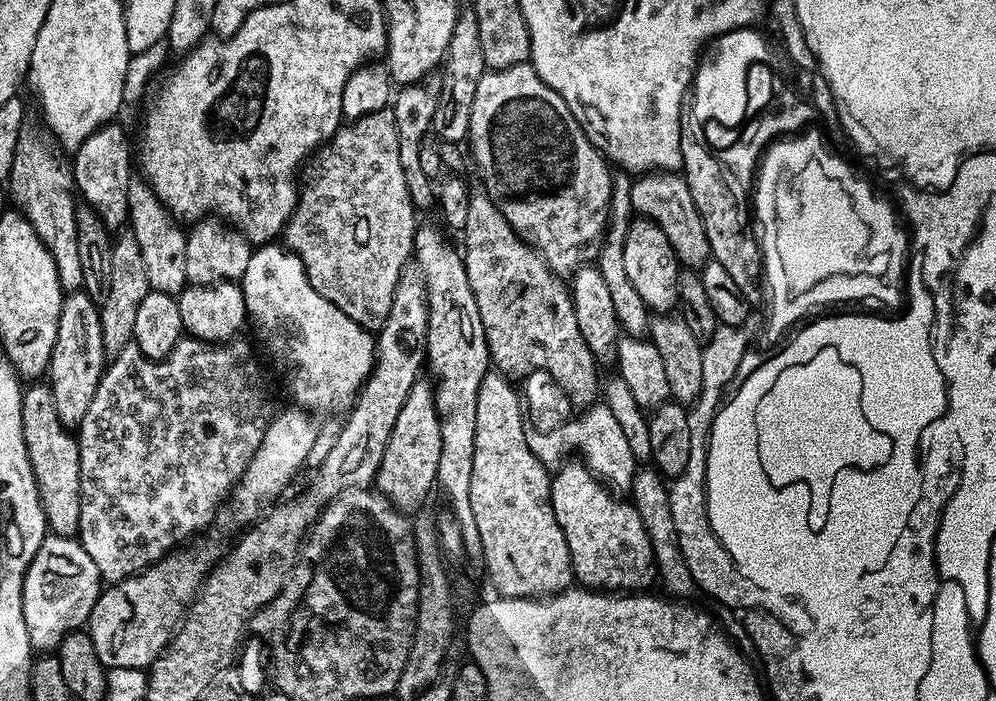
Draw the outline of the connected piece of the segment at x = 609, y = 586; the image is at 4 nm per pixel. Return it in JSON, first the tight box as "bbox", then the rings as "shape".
{"bbox":[551,463,657,594],"shape":[[[565,463],[551,477],[552,481],[552,505],[554,506],[554,518],[558,518],[558,526],[562,526],[562,534],[566,538],[566,546],[570,550],[572,559],[573,577],[583,587],[593,590],[607,590],[613,594],[636,594],[648,588],[657,579],[656,562],[652,559],[652,547],[647,530],[642,524],[642,518],[634,504],[627,499],[615,500],[609,489],[592,471],[583,463]]]}

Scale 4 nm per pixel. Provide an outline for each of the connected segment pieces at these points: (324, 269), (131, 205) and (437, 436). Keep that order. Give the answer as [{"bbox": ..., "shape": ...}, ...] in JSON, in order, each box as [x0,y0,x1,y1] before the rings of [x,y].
[{"bbox":[282,106,418,330],"shape":[[[387,106],[377,112],[368,113],[364,117],[359,117],[337,128],[336,133],[316,149],[307,168],[308,181],[305,184],[303,181],[302,187],[299,189],[296,208],[293,209],[292,216],[288,219],[288,225],[284,227],[282,233],[283,243],[289,252],[293,252],[302,261],[310,286],[314,286],[314,290],[318,290],[318,294],[322,294],[322,298],[326,298],[326,302],[334,302],[334,306],[338,306],[338,310],[342,310],[342,314],[346,314],[361,328],[379,330],[386,322],[387,314],[390,313],[391,302],[394,301],[395,287],[398,286],[399,278],[409,267],[418,227],[418,219],[416,220],[418,212],[413,205],[411,194],[406,190],[406,174],[402,174],[402,158],[398,158],[398,130],[394,126],[394,114],[391,107]]]},{"bbox":[128,179,188,297],"shape":[[[133,179],[128,187],[128,219],[138,247],[142,250],[142,263],[151,291],[179,297],[188,284],[186,274],[186,242],[188,241],[181,221],[177,220],[166,205],[154,194],[154,190],[143,179]]]},{"bbox":[374,378,442,514],"shape":[[[419,378],[410,387],[405,404],[398,413],[398,420],[394,423],[389,441],[386,443],[386,454],[382,454],[382,466],[378,466],[378,474],[374,481],[375,491],[381,492],[400,512],[415,514],[421,511],[421,508],[427,505],[424,503],[427,502],[432,488],[437,487],[436,471],[440,455],[442,455],[442,432],[436,410],[436,390],[431,379]]]}]

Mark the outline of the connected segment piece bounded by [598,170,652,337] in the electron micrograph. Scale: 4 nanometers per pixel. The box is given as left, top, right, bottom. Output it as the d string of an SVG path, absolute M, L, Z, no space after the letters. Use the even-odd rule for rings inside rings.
M623 170L617 171L613 175L610 219L606 229L606 239L600 245L598 267L603 281L606 282L607 289L610 290L611 301L614 302L621 331L627 336L643 337L649 331L652 316L650 309L646 307L641 296L639 296L638 290L634 290L630 277L626 275L626 261L624 258L624 236L628 233L630 213L632 212L632 199L630 198L632 182L633 177Z

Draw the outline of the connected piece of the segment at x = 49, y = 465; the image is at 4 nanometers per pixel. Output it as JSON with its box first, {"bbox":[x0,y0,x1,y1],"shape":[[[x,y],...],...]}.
{"bbox":[22,382,80,537],"shape":[[[32,382],[23,389],[22,438],[34,470],[46,528],[53,536],[75,537],[80,531],[80,442],[58,418],[54,394],[44,382]]]}

